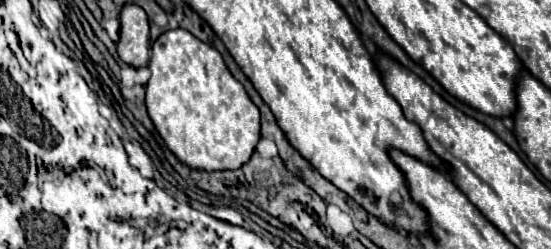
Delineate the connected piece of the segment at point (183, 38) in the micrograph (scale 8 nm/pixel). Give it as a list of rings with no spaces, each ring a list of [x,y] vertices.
[[[184,28],[166,30],[154,44],[150,56],[150,80],[146,84],[146,108],[158,134],[170,152],[194,170],[236,170],[246,164],[260,140],[260,112],[244,92],[244,86],[230,74],[220,52]]]

